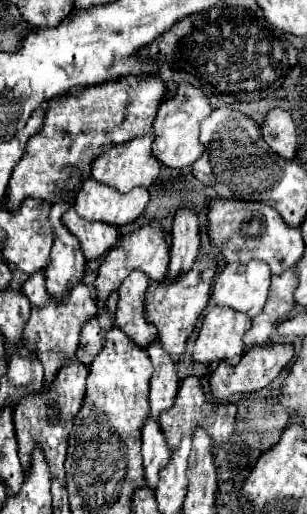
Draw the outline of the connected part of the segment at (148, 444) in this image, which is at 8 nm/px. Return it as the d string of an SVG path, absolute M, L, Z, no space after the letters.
M148 417L142 427L142 457L144 457L146 481L154 489L156 481L158 481L158 471L168 463L170 445L168 445L158 421L154 421L152 417Z

